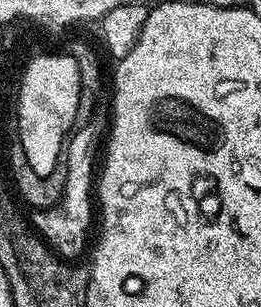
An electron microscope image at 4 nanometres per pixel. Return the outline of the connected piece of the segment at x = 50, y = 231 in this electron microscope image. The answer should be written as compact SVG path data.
M93 118L91 121L89 121L86 126L77 128L73 131L73 134L70 136L68 143L67 143L67 152L68 152L68 168L66 172L66 180L65 180L65 188L64 192L61 194L61 199L54 205L54 206L48 206L42 210L35 211L30 218L31 225L35 229L35 233L38 234L40 238L42 238L43 242L46 243L46 245L50 246L50 248L54 251L55 254L58 255L58 257L64 259L64 260L75 260L74 258L78 257L84 250L86 246L86 242L88 240L88 234L90 232L89 226L90 226L90 220L92 218L92 208L94 209L94 171L96 168L96 162L94 166L94 158L96 156L96 152L100 150L102 139L105 137L106 134L106 126L99 121L98 118Z

